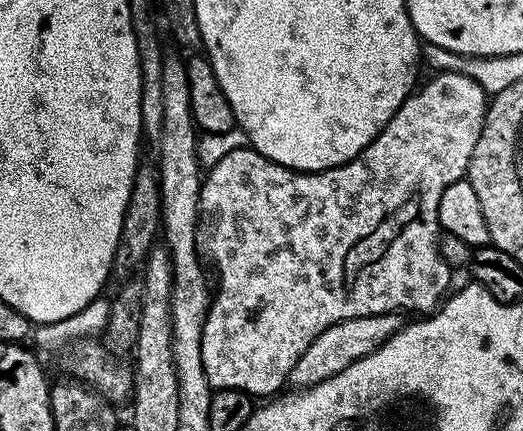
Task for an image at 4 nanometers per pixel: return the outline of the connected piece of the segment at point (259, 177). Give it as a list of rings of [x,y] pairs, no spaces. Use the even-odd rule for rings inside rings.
[[[436,73],[423,85],[424,82],[405,99],[402,107],[398,107],[398,111],[390,119],[390,123],[386,123],[384,130],[354,160],[347,161],[345,165],[324,169],[321,173],[302,173],[299,169],[288,169],[266,159],[251,147],[235,149],[215,158],[216,166],[209,173],[207,170],[200,186],[201,214],[205,218],[216,217],[212,221],[212,261],[216,264],[217,275],[220,276],[220,286],[214,289],[214,296],[211,298],[202,327],[202,365],[213,390],[237,389],[251,393],[256,399],[279,394],[279,389],[289,384],[291,369],[302,358],[303,352],[328,327],[362,315],[398,313],[409,311],[408,309],[413,309],[416,315],[424,315],[441,304],[442,298],[449,292],[448,284],[452,281],[454,270],[443,261],[443,255],[440,253],[438,233],[435,229],[438,202],[447,186],[461,180],[467,174],[474,146],[478,143],[478,135],[484,126],[490,97],[482,86],[474,83],[474,79],[461,73]]]

